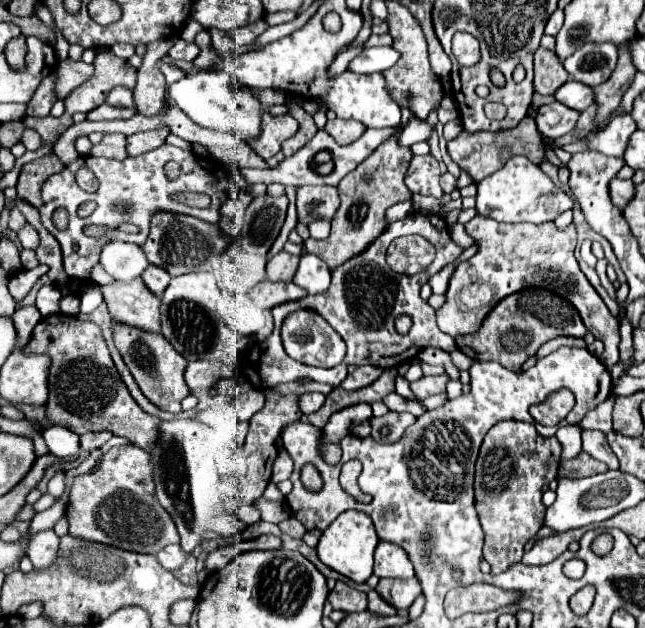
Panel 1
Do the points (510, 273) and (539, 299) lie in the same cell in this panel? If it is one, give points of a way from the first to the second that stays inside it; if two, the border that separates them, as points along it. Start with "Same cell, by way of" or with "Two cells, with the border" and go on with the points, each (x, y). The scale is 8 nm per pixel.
Two cells, with the border (483, 322), (500, 300), (526, 288), (547, 288), (547, 291), (555, 292), (557, 295), (568, 300), (580, 313), (581, 317)

